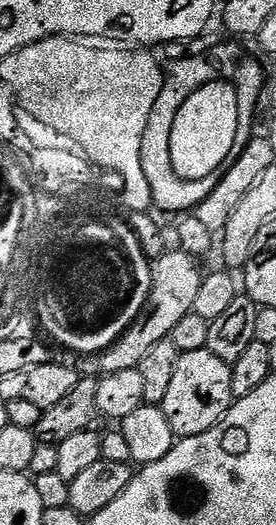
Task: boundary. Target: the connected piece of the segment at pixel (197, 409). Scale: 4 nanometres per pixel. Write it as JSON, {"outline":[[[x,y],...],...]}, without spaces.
{"outline":[[[205,347],[195,352],[183,352],[176,362],[176,371],[172,373],[172,382],[164,402],[160,405],[168,426],[172,426],[175,437],[185,438],[204,434],[212,426],[222,421],[222,415],[235,401],[232,394],[232,370],[216,354]]]}

